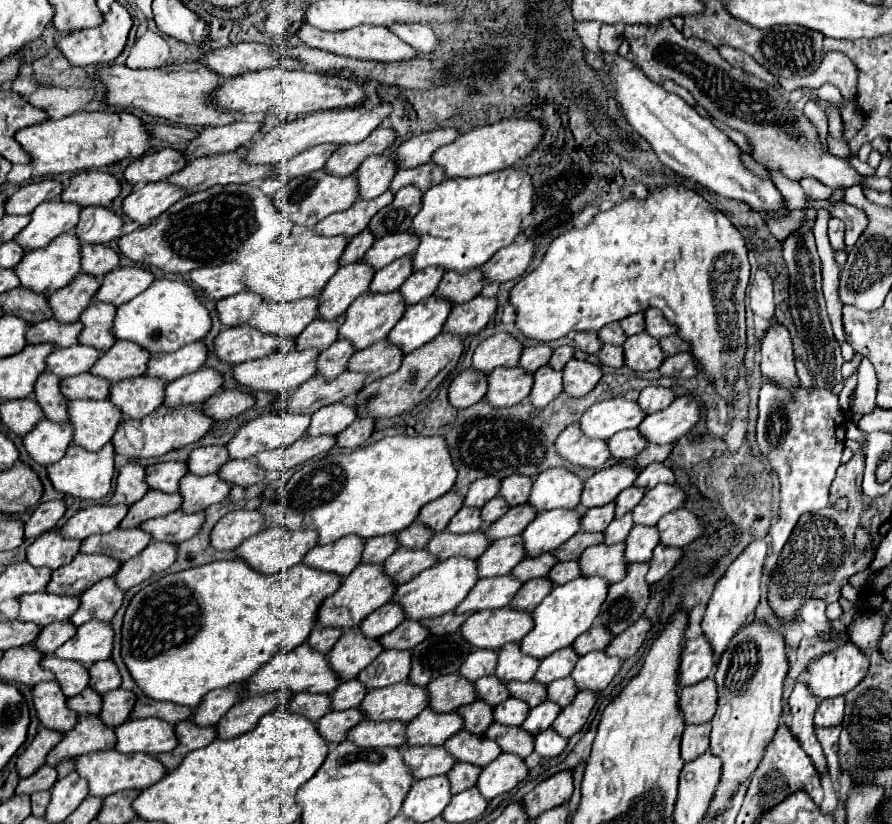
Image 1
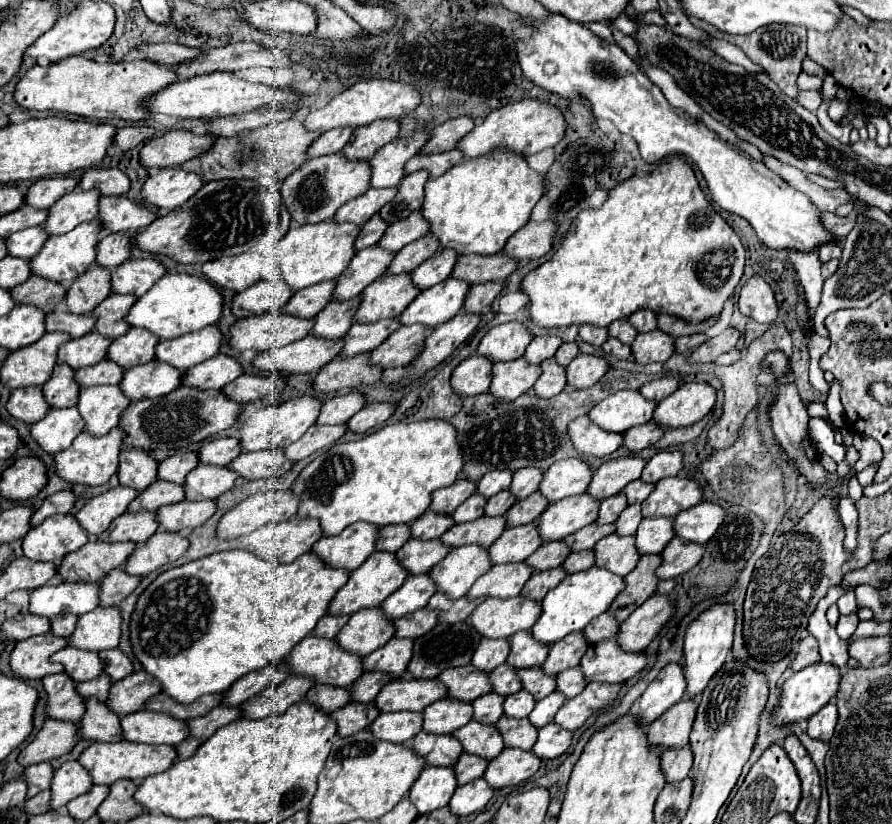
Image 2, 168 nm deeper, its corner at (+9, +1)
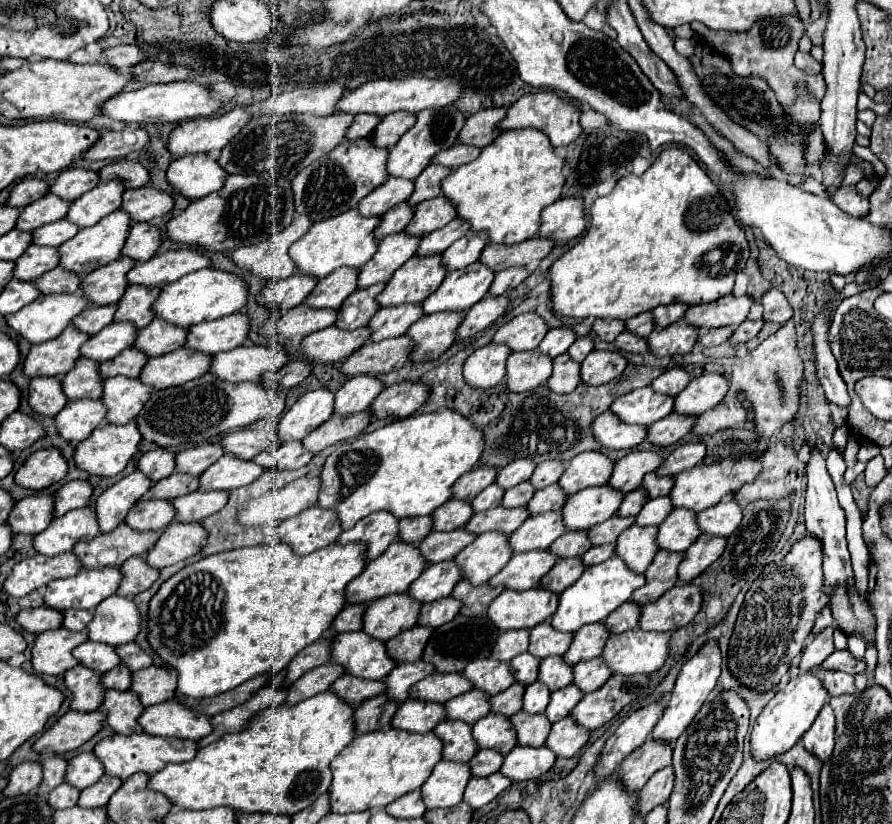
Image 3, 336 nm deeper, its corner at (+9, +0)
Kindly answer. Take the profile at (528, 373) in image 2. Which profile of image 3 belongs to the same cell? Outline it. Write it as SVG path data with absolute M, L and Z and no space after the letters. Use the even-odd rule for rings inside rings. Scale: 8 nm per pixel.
M523 351L523 353L511 353L507 359L507 389L513 389L513 393L531 391L539 385L543 385L553 371L553 359L535 351Z

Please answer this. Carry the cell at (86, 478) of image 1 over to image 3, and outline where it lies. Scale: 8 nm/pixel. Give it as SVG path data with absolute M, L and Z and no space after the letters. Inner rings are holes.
M135 421L127 425L103 425L75 447L73 459L75 465L89 475L115 477L125 469L139 441L141 435Z

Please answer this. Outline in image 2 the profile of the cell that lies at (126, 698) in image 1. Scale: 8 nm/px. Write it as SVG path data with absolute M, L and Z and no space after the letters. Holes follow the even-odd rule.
M141 670L141 672L133 672L131 676L115 682L111 686L107 704L119 716L125 716L125 714L141 710L143 704L159 692L161 692L161 682L153 678L151 674L147 674L145 670Z

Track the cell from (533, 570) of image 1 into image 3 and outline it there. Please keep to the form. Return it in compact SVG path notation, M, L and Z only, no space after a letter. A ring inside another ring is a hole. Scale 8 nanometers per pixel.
M567 531L559 539L555 539L555 545L551 545L551 555L557 555L559 559L569 559L569 557L581 557L591 547L587 539L587 531Z

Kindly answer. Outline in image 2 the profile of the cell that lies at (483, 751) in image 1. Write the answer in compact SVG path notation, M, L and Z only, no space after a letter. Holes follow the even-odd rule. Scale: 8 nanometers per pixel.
M471 720L453 734L461 740L467 754L477 754L489 760L499 756L501 750L505 748L501 732L493 724L481 724L477 720Z

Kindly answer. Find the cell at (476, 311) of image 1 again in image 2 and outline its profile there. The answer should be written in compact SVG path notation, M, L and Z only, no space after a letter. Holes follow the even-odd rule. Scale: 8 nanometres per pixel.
M485 282L485 284L475 284L465 300L463 310L465 312L485 312L493 300L497 298L497 294L503 290L501 282Z

